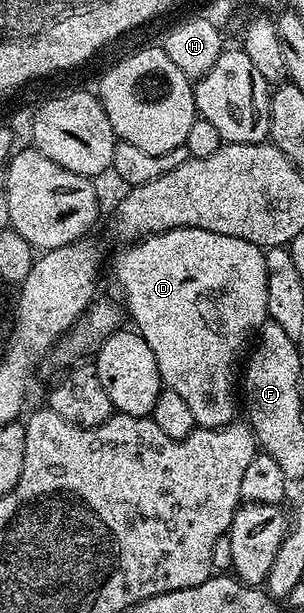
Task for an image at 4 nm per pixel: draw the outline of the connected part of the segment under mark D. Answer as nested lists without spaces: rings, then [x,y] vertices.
[[[193,227],[146,235],[135,245],[125,247],[128,247],[125,251],[117,253],[112,271],[124,290],[131,326],[150,345],[154,361],[158,361],[163,386],[186,400],[197,427],[224,427],[233,422],[236,403],[232,400],[232,386],[238,383],[236,362],[241,362],[254,332],[268,319],[264,251],[250,241]]]

